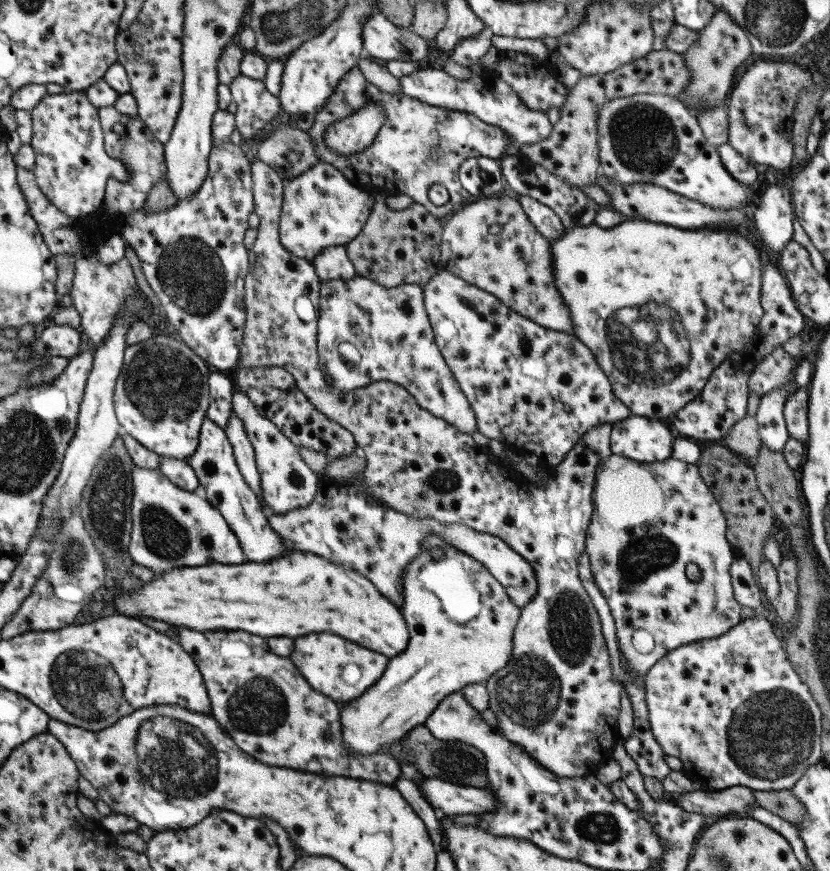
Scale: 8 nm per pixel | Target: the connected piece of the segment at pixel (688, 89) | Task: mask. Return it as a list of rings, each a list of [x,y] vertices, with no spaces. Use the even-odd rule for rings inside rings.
[[[715,9],[714,11],[715,14],[709,23],[700,32],[697,32],[697,42],[691,44],[690,48],[685,48],[685,52],[681,52],[685,65],[691,71],[691,80],[681,90],[678,98],[693,116],[695,116],[695,111],[699,111],[699,107],[703,105],[723,103],[733,80],[737,78],[737,74],[745,70],[749,58],[753,57],[745,32],[731,21],[728,15],[722,12],[723,10]]]

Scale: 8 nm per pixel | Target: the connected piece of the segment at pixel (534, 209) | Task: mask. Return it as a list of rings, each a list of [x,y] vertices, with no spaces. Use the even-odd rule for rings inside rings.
[[[518,195],[517,200],[528,221],[543,238],[551,242],[563,233],[563,226],[551,208],[527,195]]]

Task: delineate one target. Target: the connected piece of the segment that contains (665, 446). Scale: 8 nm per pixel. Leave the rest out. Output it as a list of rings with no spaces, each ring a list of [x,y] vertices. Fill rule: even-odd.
[[[627,416],[626,420],[613,423],[610,426],[609,448],[611,454],[624,456],[640,463],[662,461],[671,456],[671,445],[674,433],[655,418],[644,416]]]

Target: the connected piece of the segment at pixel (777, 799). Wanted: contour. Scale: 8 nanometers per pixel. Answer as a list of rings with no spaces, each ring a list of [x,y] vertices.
[[[751,791],[755,803],[765,810],[783,818],[793,826],[801,823],[801,817],[805,815],[803,804],[793,796],[793,792],[787,791]]]

